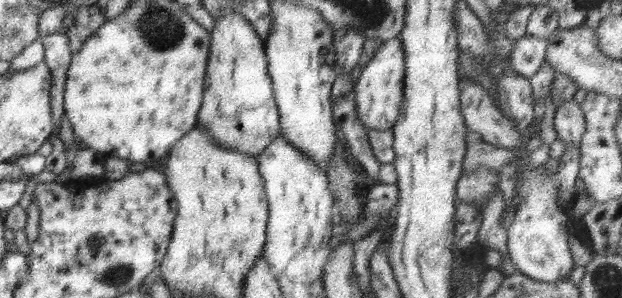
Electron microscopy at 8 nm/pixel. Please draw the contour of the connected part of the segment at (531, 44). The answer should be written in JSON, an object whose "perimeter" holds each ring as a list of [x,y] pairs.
{"perimeter":[[[528,35],[518,38],[510,55],[512,70],[526,79],[532,78],[545,63],[547,50],[547,38]]]}

